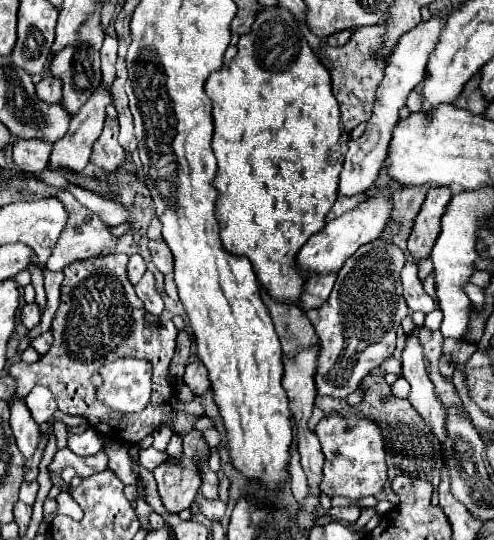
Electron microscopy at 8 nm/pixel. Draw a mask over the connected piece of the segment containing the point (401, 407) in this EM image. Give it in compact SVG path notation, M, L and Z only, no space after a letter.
M367 374L361 382L365 386L363 392L363 400L355 406L349 406L347 400L341 398L333 398L333 396L319 396L315 400L315 406L321 408L325 414L331 412L339 412L339 414L363 414L363 416L371 416L379 422L379 426L383 426L383 436L387 438L387 466L389 466L389 478L387 478L387 486L381 490L381 494L377 494L377 500L389 500L393 504L399 504L399 498L395 496L395 492L391 490L391 482L395 476L399 474L407 474L411 478L427 478L433 484L435 496L433 500L437 502L437 486L439 486L439 472L443 466L443 454L441 454L441 446L439 440L431 434L431 430L427 430L427 424L423 422L423 418L419 418L419 414L415 412L415 408L409 404L409 400L401 400L395 398L391 394L389 384L385 382L383 376L379 374Z

